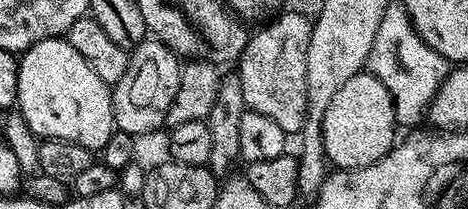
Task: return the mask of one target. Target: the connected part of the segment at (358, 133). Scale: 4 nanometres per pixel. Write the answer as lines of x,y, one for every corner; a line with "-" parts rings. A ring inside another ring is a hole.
372,74
352,77
352,81
344,81
343,87
334,94
324,113
322,140
327,160
335,168
344,171
372,165
395,146
394,131
394,106
388,89
384,89
384,85

